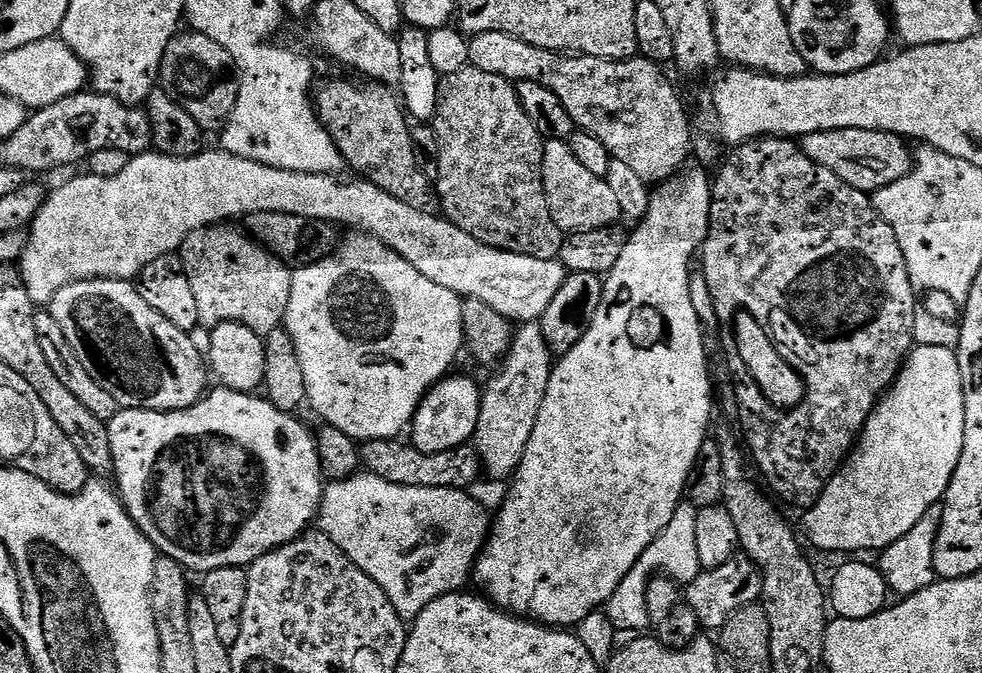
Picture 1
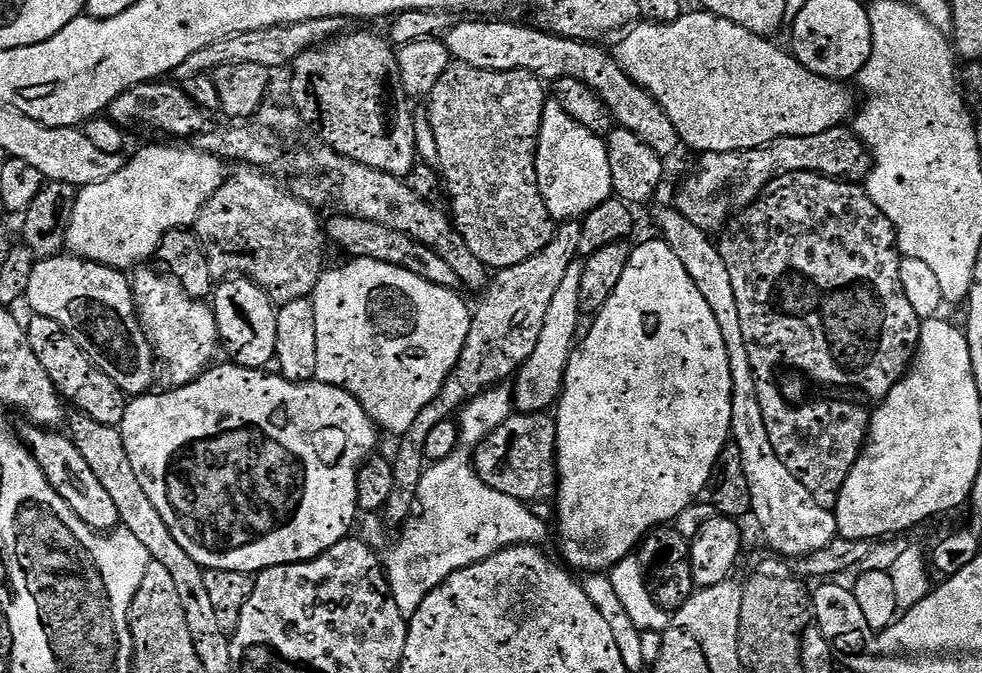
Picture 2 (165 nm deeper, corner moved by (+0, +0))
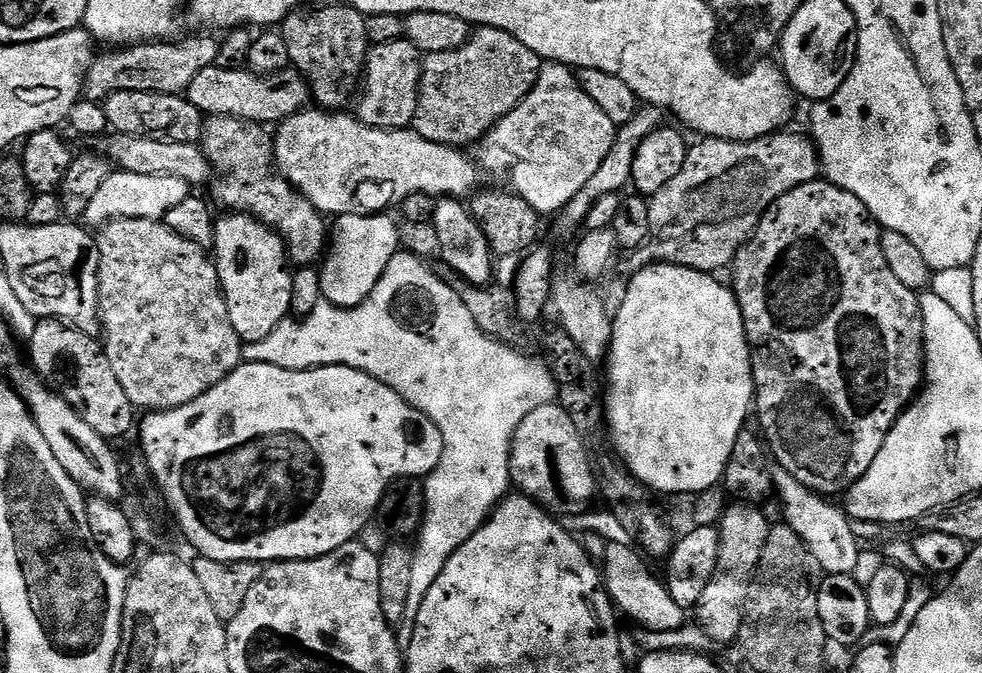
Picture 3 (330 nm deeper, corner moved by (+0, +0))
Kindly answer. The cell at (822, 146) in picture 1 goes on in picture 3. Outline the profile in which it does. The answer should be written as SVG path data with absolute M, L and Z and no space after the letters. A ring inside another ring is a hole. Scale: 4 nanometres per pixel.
M781 130L774 132L770 136L763 136L757 140L713 140L711 138L701 139L701 144L693 143L689 147L686 154L686 162L682 162L682 170L678 170L675 178L670 178L670 182L666 182L666 186L662 186L662 190L658 190L658 194L654 194L648 200L648 209L650 210L650 234L645 244L635 249L631 253L632 256L628 260L629 273L635 274L647 266L647 264L677 264L683 268L693 268L699 272L707 272L709 274L719 273L719 268L727 269L732 261L736 259L738 250L752 236L752 231L758 226L758 222L764 217L764 211L768 209L772 203L778 198L782 198L782 194L790 194L790 190L794 190L798 186L802 186L806 182L817 179L821 175L820 153L816 151L815 143L807 135L799 136L796 132L788 132L789 130Z

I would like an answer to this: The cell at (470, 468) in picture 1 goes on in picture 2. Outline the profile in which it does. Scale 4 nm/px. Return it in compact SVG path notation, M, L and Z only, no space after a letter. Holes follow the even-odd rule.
M548 412L513 414L502 426L479 441L474 467L476 476L510 498L533 502L544 500L556 490L556 417Z

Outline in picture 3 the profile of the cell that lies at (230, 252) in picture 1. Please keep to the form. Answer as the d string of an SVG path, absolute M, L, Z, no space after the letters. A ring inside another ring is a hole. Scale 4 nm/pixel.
M209 116L204 122L202 147L204 155L208 157L208 163L219 172L211 185L211 199L217 205L220 203L228 212L242 212L252 216L279 233L286 241L288 259L293 265L312 266L317 263L316 259L319 261L325 255L326 241L330 236L329 225L324 225L325 217L304 195L274 171L274 136L265 125L233 116Z

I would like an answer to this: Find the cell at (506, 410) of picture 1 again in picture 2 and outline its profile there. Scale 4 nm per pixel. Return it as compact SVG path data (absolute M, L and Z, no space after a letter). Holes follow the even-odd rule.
M577 262L566 270L562 277L562 283L558 286L550 306L546 310L546 322L542 326L542 335L538 337L538 346L534 346L534 352L526 358L526 362L518 371L510 384L512 403L517 413L548 412L559 401L564 386L564 375L568 360L572 357L572 350L578 340L580 328L580 316L582 309L582 270L583 263Z

